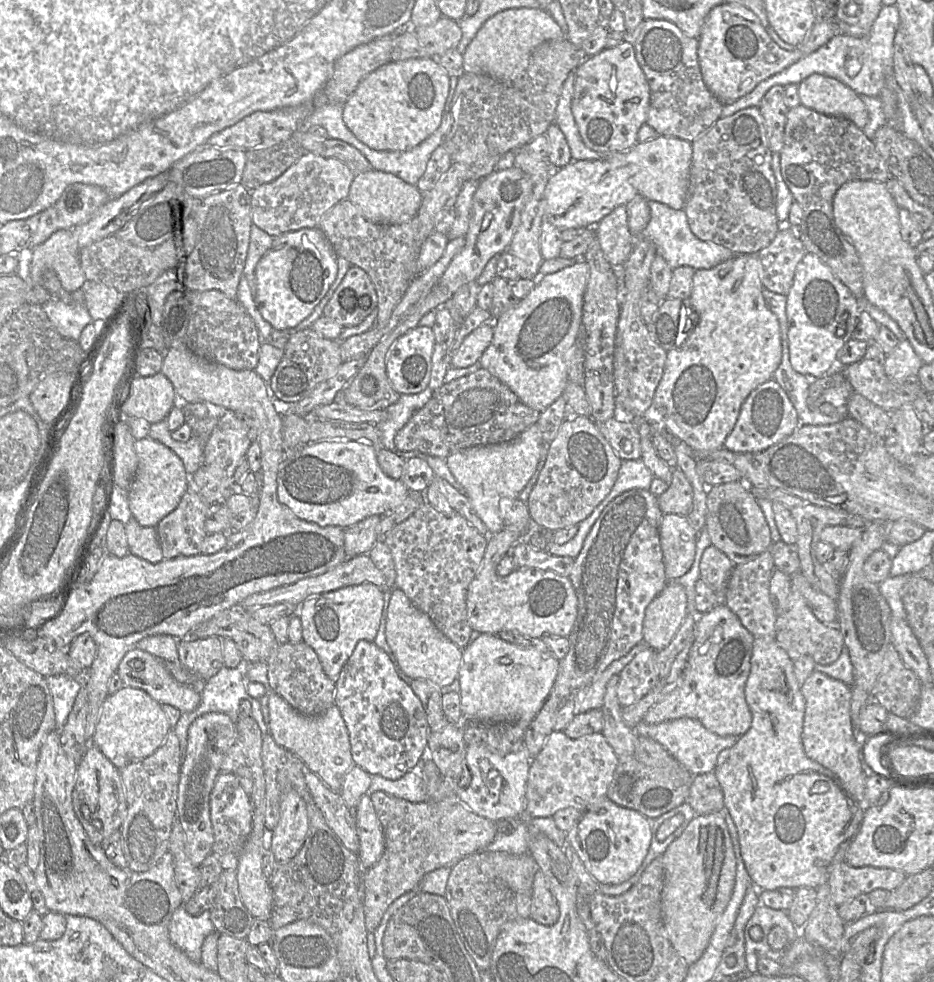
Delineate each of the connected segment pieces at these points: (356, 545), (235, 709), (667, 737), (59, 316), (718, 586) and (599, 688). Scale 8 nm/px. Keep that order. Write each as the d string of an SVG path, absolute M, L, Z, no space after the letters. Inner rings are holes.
M371 515L345 529L345 553L347 558L367 554L379 540L377 526L381 515Z
M224 665L216 675L205 681L205 683L202 685L200 696L201 696L201 701L199 706L192 712L182 713L177 724L173 728L180 741L182 760L183 760L184 752L187 748L188 729L191 723L196 718L206 713L219 712L226 714L233 722L237 723L240 712L240 703L244 699L250 702L252 707L250 716L259 725L262 735L269 733L268 725L263 720L263 714L261 711L259 699L250 696L246 691L245 677L243 677L242 667L228 668L227 666Z
M686 717L658 724L641 721L634 730L638 736L649 737L661 744L694 776L714 772L719 754L734 746L739 738L736 736L721 737L707 730L700 721Z
M81 288L71 293L71 302L52 297L41 307L57 332L69 340L78 341L83 329L93 322Z
M713 545L708 546L700 561L700 578L717 594L725 591L734 563Z
M641 642L634 646L625 656L613 661L585 690L575 694L575 714L593 709L602 709L606 686L613 675L618 675L624 667L648 646Z

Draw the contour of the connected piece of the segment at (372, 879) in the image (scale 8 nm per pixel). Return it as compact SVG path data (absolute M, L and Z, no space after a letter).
M375 791L370 793L370 798L383 830L385 849L375 865L363 869L363 906L368 932L374 931L379 926L385 911L398 897L418 887L425 874L442 867L453 867L464 857L485 850L497 833L494 822L475 814L456 797L412 803L382 791Z

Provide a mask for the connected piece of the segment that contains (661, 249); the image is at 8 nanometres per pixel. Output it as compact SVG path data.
M653 200L648 201L648 205L651 218L638 238L652 241L657 248L657 254L666 260L671 269L679 266L690 266L695 270L711 269L737 255L722 245L712 241L703 241L696 237L690 229L684 209L675 210L666 204Z

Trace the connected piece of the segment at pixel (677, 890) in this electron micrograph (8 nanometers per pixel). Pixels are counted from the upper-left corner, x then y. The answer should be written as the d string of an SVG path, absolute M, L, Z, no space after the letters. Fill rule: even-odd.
M722 813L696 815L683 834L662 855L664 885L661 894L665 932L677 954L691 965L708 946L735 885L736 857Z

